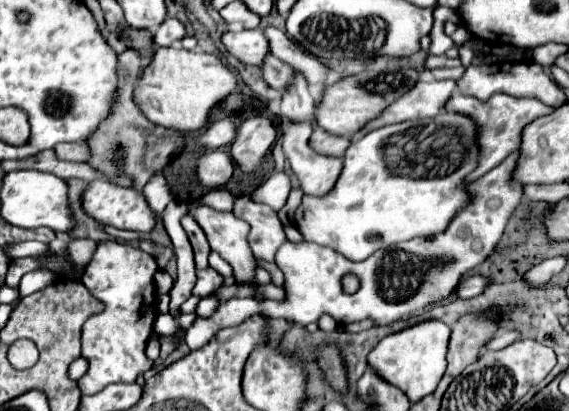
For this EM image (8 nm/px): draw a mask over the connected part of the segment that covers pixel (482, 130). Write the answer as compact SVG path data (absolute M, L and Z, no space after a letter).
M455 92L451 96L453 98L449 98L443 104L443 112L463 114L463 116L471 118L475 122L475 128L477 128L479 164L465 178L465 186L479 180L483 174L487 174L495 166L499 166L511 152L515 152L519 148L519 136L521 136L521 130L523 130L525 124L529 124L533 118L539 118L541 114L549 114L549 110L553 110L551 106L545 106L543 102L539 102L535 98L513 98L513 96L507 96L507 94L493 94L487 102L481 102L473 96L463 96L459 92Z

